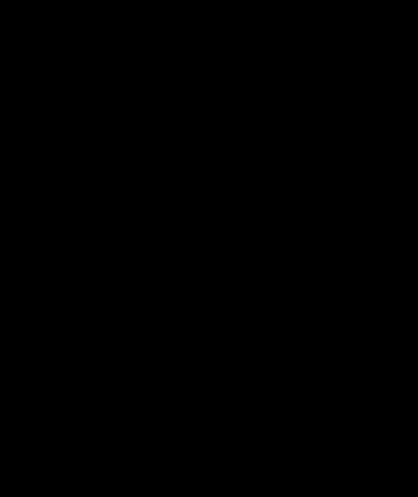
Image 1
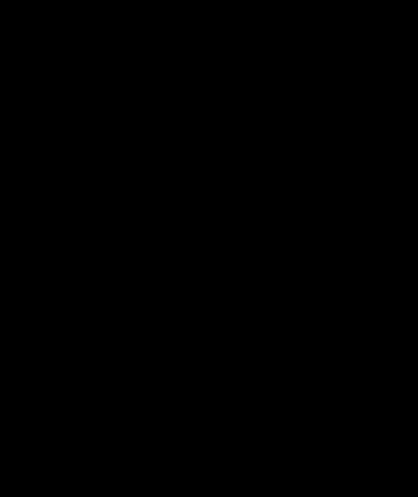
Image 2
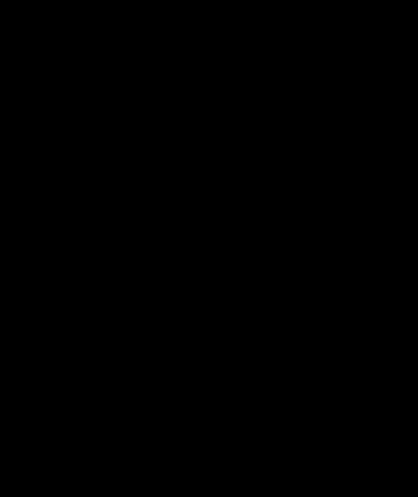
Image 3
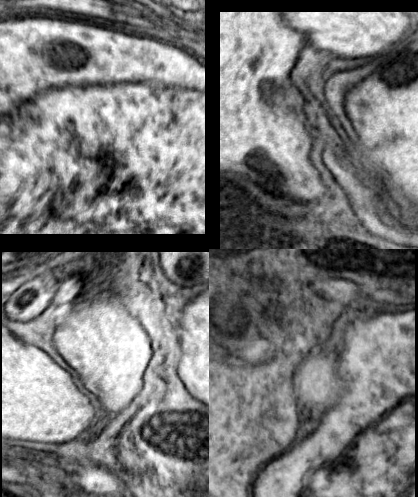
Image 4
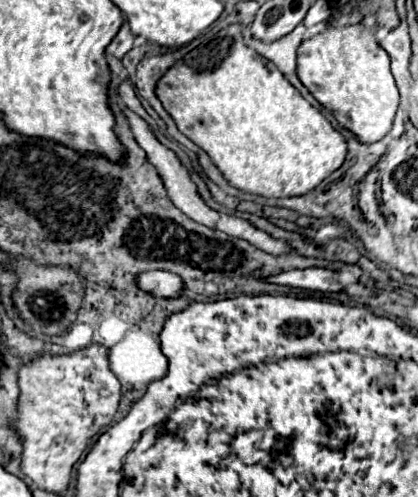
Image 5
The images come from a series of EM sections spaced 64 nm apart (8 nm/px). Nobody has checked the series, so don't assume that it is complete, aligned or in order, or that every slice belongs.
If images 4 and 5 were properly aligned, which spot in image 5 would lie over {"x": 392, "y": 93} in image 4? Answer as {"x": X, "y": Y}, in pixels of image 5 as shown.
{"x": 197, "y": 78}

